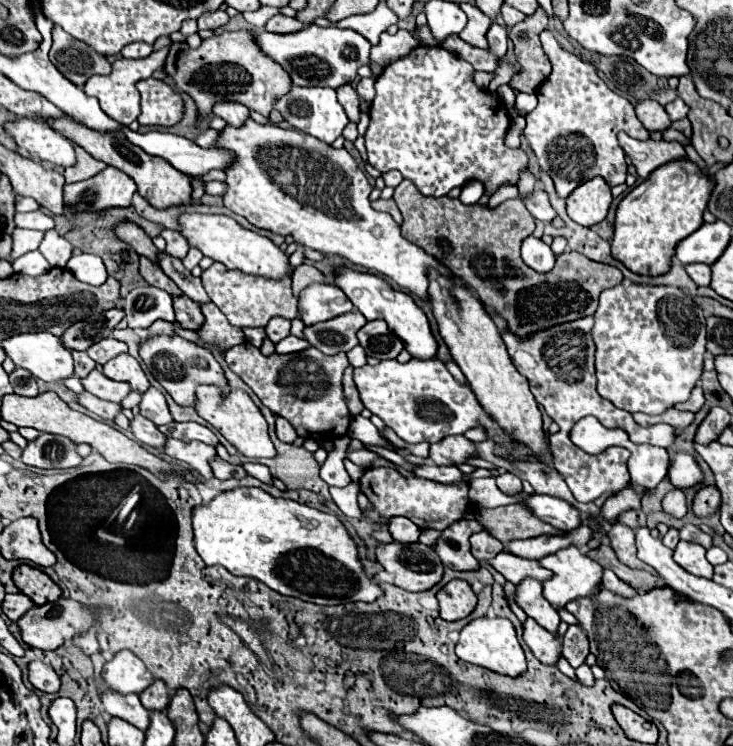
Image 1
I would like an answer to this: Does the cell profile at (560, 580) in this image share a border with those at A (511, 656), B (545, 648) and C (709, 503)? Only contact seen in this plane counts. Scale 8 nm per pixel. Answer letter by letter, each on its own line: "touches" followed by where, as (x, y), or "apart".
A: apart
B: apart
C: apart

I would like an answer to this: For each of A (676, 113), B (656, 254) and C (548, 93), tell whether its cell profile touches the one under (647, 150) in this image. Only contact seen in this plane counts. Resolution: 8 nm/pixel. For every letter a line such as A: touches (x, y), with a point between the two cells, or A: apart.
A: apart
B: touches (663, 165)
C: touches (629, 136)

